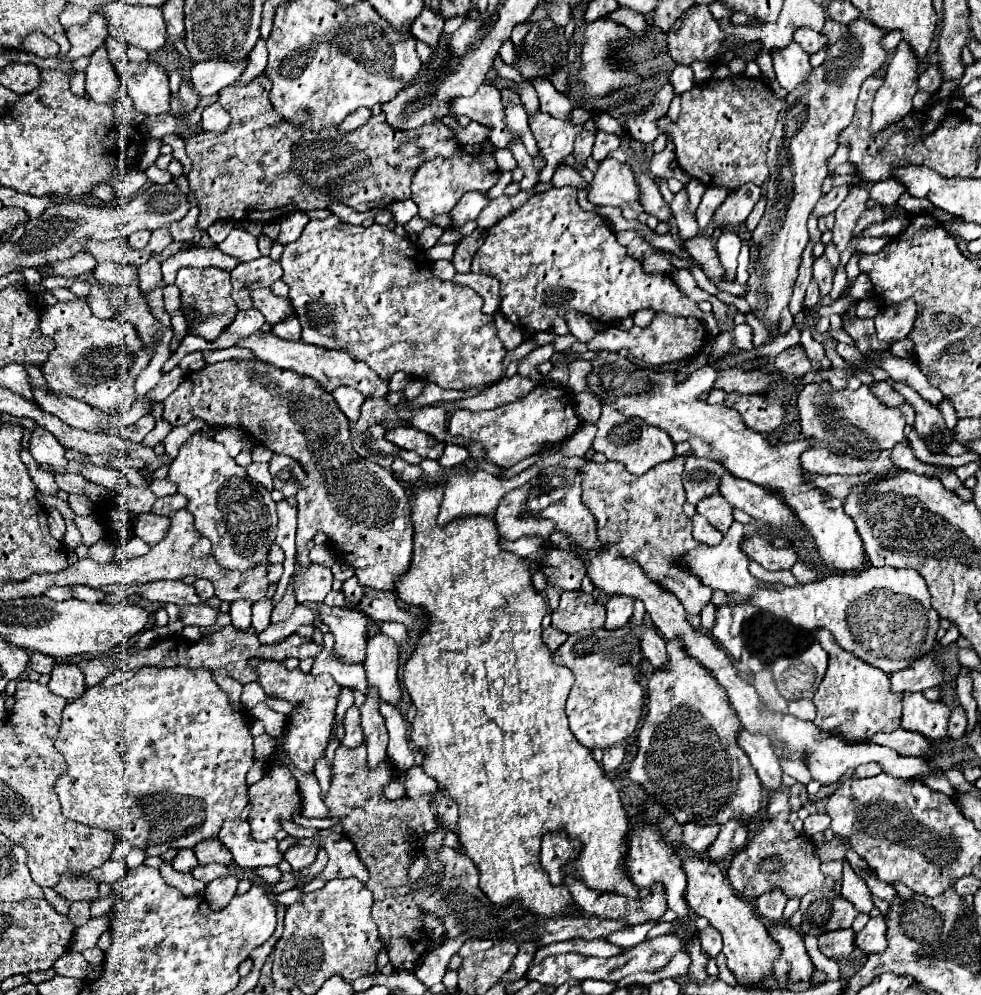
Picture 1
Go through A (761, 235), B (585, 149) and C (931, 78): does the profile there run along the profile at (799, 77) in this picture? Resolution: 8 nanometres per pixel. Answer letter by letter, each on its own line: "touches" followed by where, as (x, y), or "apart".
A: touches (804, 84)
B: apart
C: apart

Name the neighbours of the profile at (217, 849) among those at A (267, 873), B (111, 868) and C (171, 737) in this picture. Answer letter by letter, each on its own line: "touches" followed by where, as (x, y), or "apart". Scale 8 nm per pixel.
A: apart
B: apart
C: touches (204, 840)

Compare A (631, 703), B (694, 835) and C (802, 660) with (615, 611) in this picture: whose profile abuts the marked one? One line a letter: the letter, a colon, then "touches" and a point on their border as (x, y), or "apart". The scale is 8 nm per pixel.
A: touches (614, 629)
B: apart
C: apart

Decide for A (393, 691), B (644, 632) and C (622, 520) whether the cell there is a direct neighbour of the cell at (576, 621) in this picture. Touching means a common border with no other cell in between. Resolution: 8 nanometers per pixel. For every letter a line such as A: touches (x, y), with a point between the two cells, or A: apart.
A: apart
B: apart
C: apart

